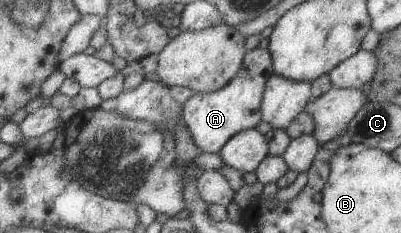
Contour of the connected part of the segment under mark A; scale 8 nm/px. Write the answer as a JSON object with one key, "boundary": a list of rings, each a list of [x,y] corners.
{"boundary":[[[256,47],[246,51],[244,64],[233,80],[213,93],[196,93],[185,103],[183,117],[199,148],[218,154],[225,142],[246,129],[254,129],[261,120],[261,96],[265,82],[273,74],[272,55],[268,50]]]}

